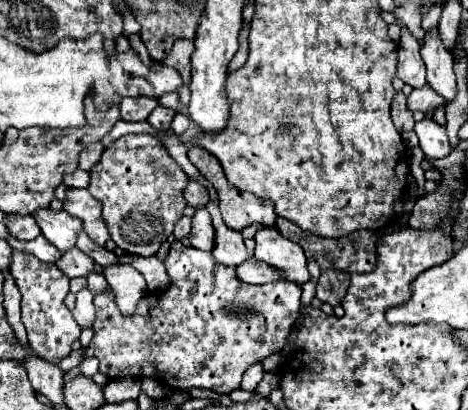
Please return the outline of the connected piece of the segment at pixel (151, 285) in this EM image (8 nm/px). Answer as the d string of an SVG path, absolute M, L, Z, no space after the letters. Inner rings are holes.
M119 253L117 261L121 263L129 263L133 265L147 281L147 289L149 291L165 291L169 287L169 277L167 277L167 271L163 267L163 263L159 261L159 257L137 257L137 255L127 255L127 253Z

